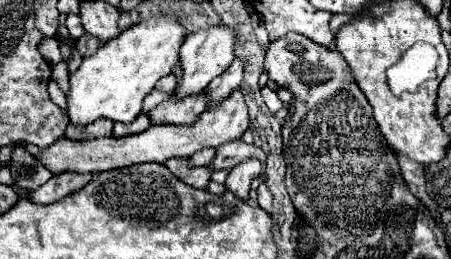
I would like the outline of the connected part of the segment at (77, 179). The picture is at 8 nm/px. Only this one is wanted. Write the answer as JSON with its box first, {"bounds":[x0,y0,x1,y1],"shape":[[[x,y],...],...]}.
{"bounds":[27,172,93,204],"shape":[[[65,172],[65,174],[53,176],[47,184],[43,184],[41,188],[27,192],[27,194],[29,194],[29,200],[35,204],[51,204],[51,202],[57,202],[57,200],[69,196],[71,192],[81,190],[91,178],[93,178],[91,174]]]}

